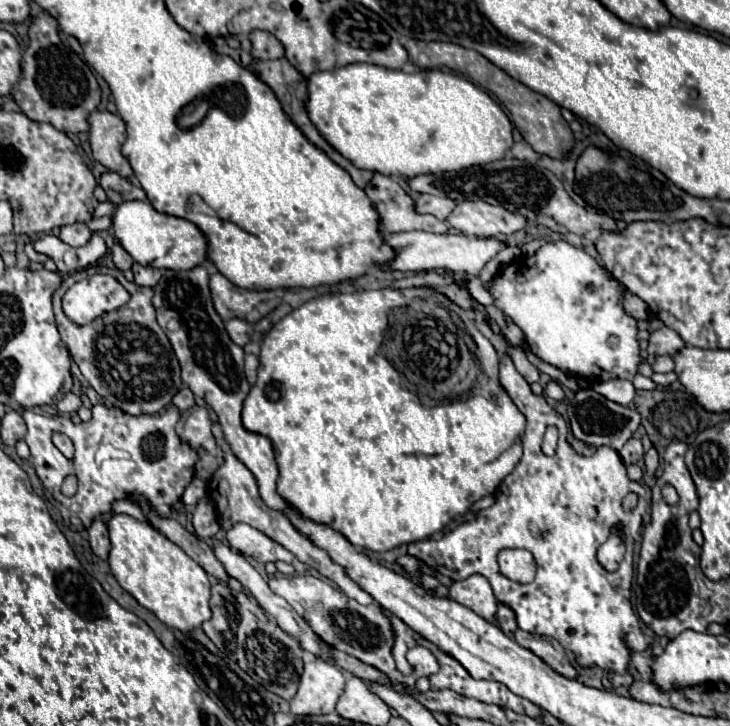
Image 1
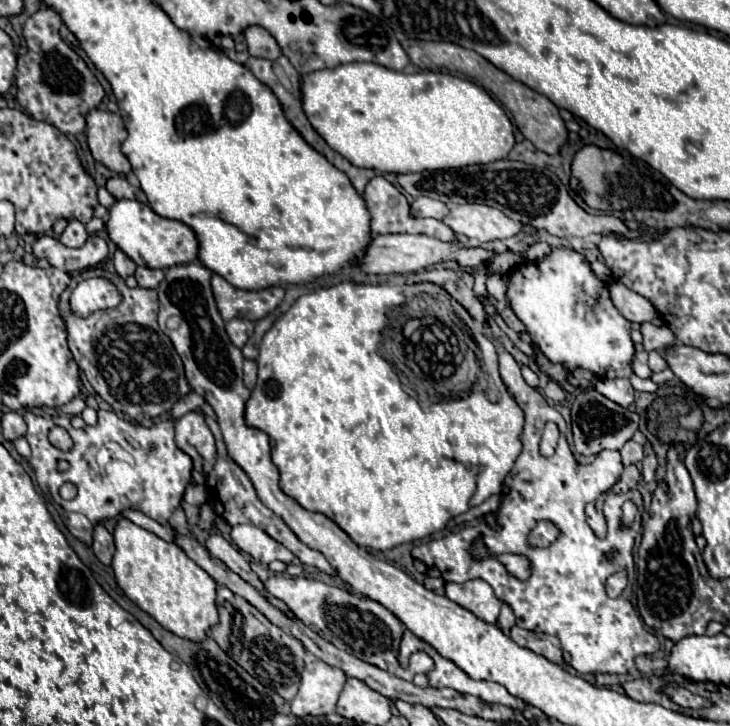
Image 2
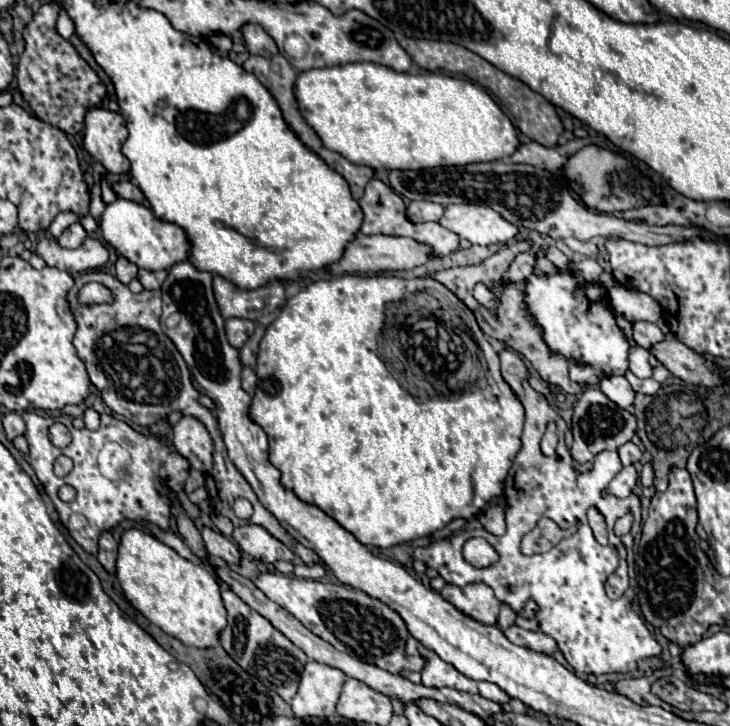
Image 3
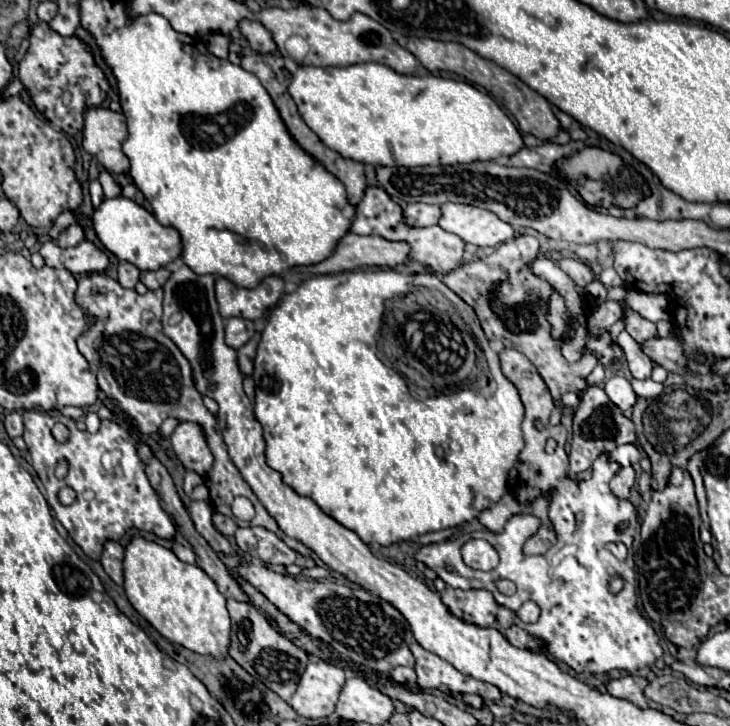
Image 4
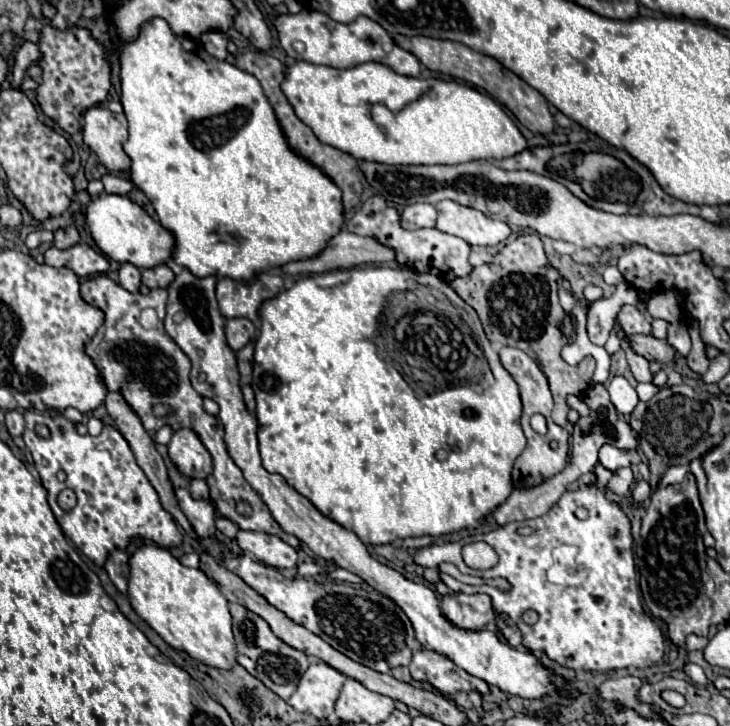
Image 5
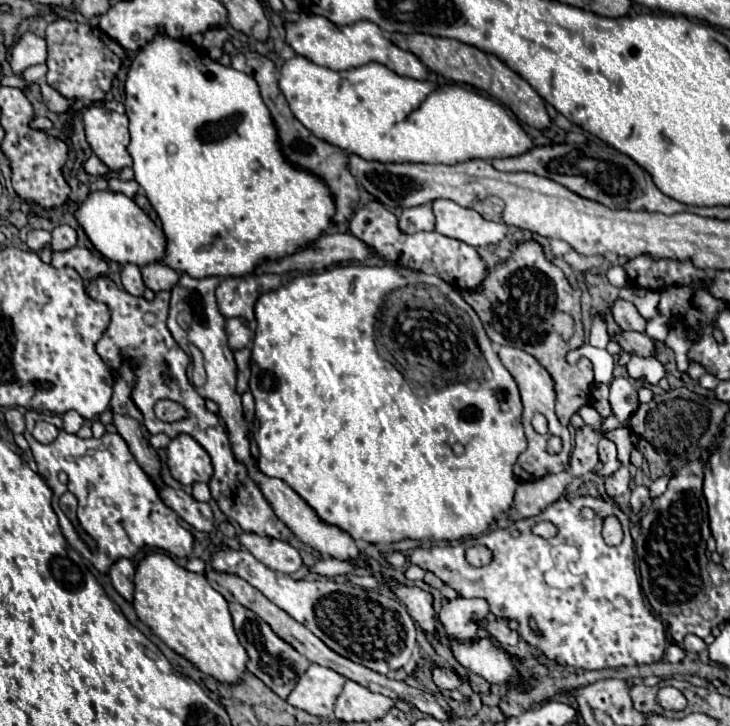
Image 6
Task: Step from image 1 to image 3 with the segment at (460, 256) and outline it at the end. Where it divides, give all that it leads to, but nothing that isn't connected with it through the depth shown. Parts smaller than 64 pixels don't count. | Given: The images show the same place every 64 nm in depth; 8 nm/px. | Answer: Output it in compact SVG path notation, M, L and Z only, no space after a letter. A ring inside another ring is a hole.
M356 236L340 262L328 266L328 270L336 274L378 274L378 272L394 272L394 270L412 270L416 266L426 264L432 258L432 248L428 244L420 244L406 236ZM478 284L478 286L474 288L474 298L476 298L488 312L492 312L492 316L496 316L496 302L494 302L494 296L492 296L492 292L490 292L484 284Z

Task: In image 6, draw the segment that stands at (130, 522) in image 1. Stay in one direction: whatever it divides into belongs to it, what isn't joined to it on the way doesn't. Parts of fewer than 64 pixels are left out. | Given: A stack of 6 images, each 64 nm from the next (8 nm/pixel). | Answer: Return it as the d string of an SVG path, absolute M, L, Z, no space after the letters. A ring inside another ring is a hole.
M150 552L136 566L132 606L138 618L150 626L166 646L190 660L202 672L220 682L238 682L242 672L246 672L248 656L234 632L228 602L208 584L204 574L178 566L168 554Z

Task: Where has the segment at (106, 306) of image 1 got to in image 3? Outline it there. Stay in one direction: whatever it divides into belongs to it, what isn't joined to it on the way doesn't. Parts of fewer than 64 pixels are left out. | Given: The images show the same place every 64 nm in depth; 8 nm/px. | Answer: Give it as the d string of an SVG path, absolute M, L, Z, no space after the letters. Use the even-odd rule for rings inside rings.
M88 282L78 292L80 304L110 304L112 300L114 300L112 292L108 288L104 288L104 284L100 284L100 282Z

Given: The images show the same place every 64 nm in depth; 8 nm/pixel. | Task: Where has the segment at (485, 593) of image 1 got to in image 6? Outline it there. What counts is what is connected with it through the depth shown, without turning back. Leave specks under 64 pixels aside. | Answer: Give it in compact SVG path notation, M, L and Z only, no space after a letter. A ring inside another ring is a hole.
M454 598L442 604L438 614L444 632L450 638L474 640L480 628L480 620L490 616L488 602L484 598Z

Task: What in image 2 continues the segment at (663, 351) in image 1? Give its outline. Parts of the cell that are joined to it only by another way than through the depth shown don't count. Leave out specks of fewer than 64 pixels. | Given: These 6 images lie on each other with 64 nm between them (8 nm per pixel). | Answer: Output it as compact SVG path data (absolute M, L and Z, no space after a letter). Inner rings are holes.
M646 322L646 324L642 324L642 336L644 336L646 352L650 352L650 350L662 352L664 348L678 344L674 332L668 326L654 326L654 324Z

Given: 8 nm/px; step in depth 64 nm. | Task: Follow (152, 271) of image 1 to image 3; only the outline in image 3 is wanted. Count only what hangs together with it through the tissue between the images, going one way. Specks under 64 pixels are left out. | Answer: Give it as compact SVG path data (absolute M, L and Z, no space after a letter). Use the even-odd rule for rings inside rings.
M138 270L138 280L146 290L156 290L166 280L166 272L152 272L152 270Z

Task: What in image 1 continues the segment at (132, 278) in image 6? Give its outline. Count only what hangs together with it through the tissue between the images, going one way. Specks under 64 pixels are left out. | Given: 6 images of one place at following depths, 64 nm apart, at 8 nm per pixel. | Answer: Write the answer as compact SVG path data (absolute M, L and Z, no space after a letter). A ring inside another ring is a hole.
M116 242L114 246L112 246L112 260L114 260L114 264L120 268L120 270L128 270L128 268L132 268L132 256L128 256L128 252L124 252L124 248L120 246L120 242Z

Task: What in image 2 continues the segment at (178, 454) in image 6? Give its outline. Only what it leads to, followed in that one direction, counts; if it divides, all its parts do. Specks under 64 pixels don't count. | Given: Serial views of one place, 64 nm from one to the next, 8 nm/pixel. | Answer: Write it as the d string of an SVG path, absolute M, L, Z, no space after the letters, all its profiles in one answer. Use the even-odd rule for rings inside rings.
M192 410L176 420L176 444L194 460L198 472L208 472L214 466L216 450L210 446L210 430L204 414Z

